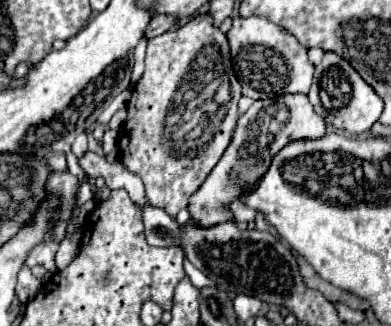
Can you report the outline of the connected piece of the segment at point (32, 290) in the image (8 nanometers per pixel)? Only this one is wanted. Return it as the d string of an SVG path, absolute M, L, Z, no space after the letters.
M22 266L22 270L18 272L18 286L16 286L18 288L18 298L22 302L30 302L38 294L40 286L42 286L42 282L26 266Z

